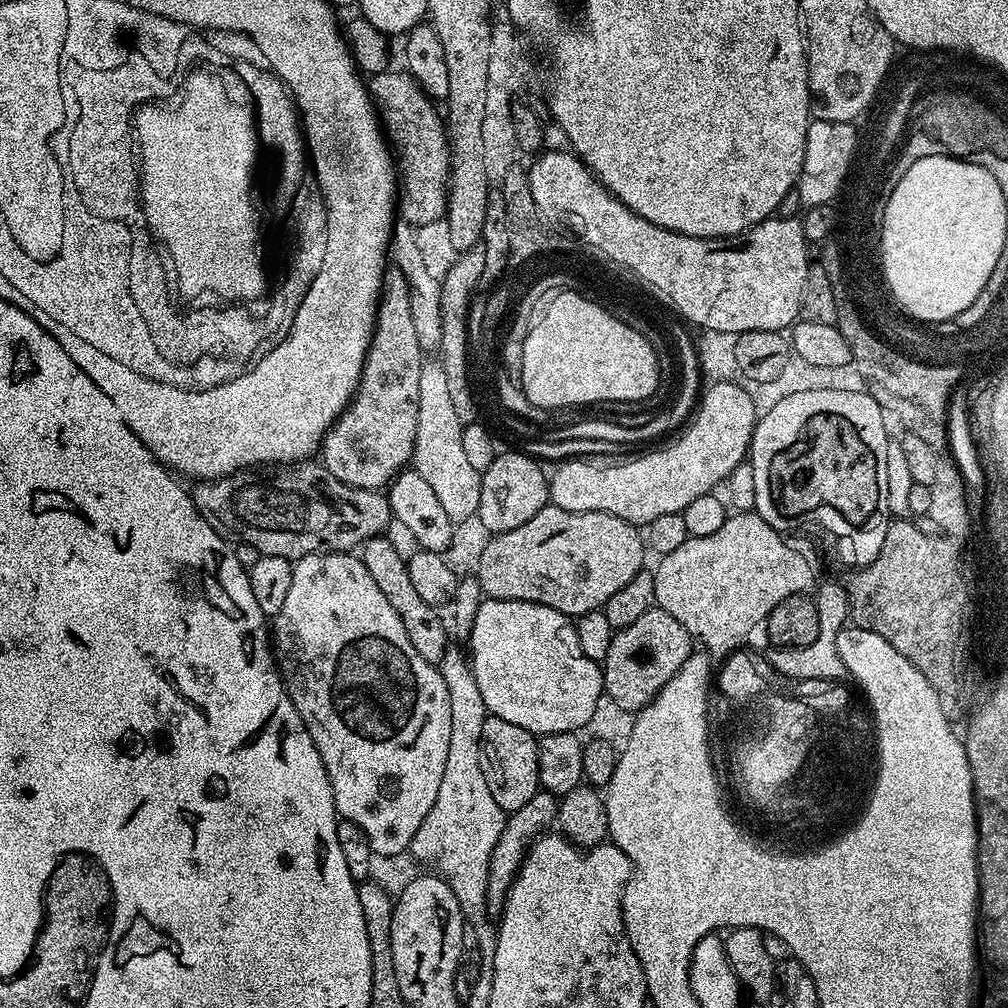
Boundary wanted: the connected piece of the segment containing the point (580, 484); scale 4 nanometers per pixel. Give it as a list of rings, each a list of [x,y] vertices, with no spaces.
[[[740,382],[713,384],[716,385],[708,393],[705,391],[699,397],[698,407],[690,423],[680,432],[685,431],[677,444],[619,462],[575,458],[557,463],[556,473],[551,473],[548,482],[551,503],[562,510],[605,512],[631,524],[647,526],[662,514],[683,512],[694,498],[712,492],[739,464],[745,463],[757,421],[754,405]]]

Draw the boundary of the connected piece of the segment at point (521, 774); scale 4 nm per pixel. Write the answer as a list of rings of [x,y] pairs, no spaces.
[[[491,714],[485,718],[480,746],[482,771],[487,785],[490,786],[491,797],[507,814],[520,810],[536,792],[541,791],[536,742],[534,733],[522,730],[522,726],[514,726],[514,722],[506,722],[506,718]]]

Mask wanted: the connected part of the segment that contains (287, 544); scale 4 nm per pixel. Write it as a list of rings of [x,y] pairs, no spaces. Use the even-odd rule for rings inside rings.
[[[314,462],[241,470],[232,476],[223,476],[221,480],[197,483],[190,495],[196,509],[204,514],[206,522],[210,522],[219,536],[232,542],[255,546],[261,556],[277,556],[295,562],[310,554],[351,553],[370,538],[386,532],[393,514],[383,491],[346,486],[344,482],[338,482],[334,474],[326,471],[323,463],[312,463]]]

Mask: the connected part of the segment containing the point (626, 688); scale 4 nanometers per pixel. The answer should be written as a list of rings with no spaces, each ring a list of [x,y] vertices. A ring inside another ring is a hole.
[[[653,606],[650,610],[646,610],[646,614],[642,614],[642,618],[637,618],[631,626],[621,628],[613,635],[610,650],[606,650],[606,658],[602,661],[605,693],[614,702],[618,702],[618,706],[623,712],[635,714],[657,696],[662,690],[662,686],[666,686],[666,682],[670,682],[670,678],[674,678],[674,674],[678,674],[682,662],[686,662],[686,658],[693,651],[693,638],[684,629],[682,622],[670,618],[670,614],[666,614],[666,610]]]

